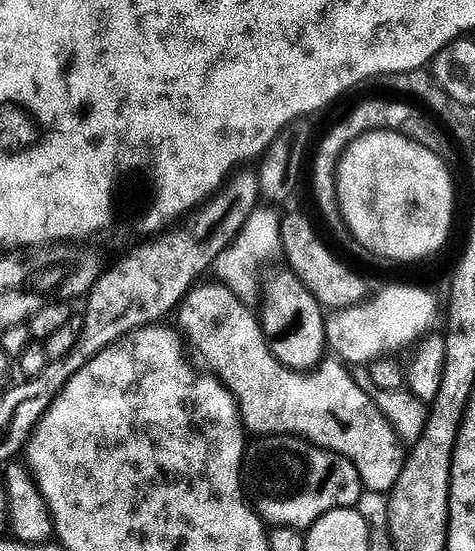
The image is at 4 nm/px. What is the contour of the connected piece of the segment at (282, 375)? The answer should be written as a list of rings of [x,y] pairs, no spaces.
[[[212,283],[203,288],[194,287],[180,303],[179,328],[190,341],[193,339],[201,347],[202,354],[209,359],[210,366],[214,368],[210,369],[236,396],[244,427],[250,433],[257,432],[253,434],[261,436],[298,435],[310,444],[326,448],[328,452],[334,452],[351,461],[355,470],[359,470],[359,478],[368,491],[389,494],[404,469],[407,452],[392,422],[381,413],[372,397],[356,385],[352,371],[337,358],[326,359],[312,374],[295,372],[286,364],[280,364],[273,357],[271,345],[265,338],[262,321],[258,317],[257,320],[253,317],[250,305],[223,284]]]

